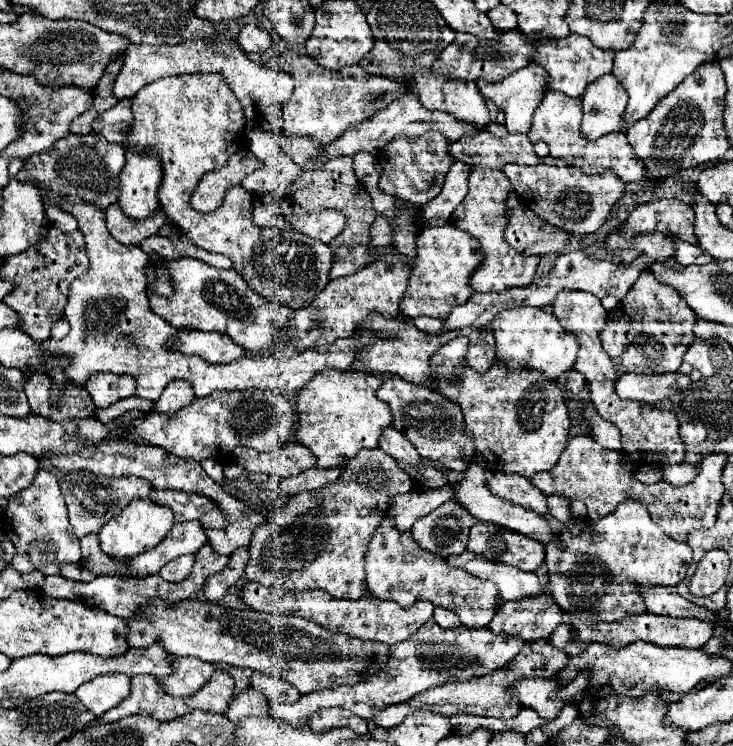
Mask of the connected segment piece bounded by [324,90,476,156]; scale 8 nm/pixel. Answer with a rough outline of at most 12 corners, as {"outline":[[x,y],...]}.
{"outline":[[406,90],[364,124],[324,146],[324,156],[378,154],[398,134],[474,136],[474,126],[426,110]]}

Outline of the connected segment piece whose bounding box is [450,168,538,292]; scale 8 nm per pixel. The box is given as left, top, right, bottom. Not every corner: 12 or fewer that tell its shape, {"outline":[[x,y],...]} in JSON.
{"outline":[[472,168],[450,224],[472,234],[484,260],[474,292],[528,286],[538,256],[504,242],[512,184]]}

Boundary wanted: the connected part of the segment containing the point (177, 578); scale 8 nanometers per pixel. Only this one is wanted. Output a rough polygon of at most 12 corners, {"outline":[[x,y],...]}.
{"outline":[[194,556],[170,560],[158,574],[166,582],[182,582],[192,572]]}

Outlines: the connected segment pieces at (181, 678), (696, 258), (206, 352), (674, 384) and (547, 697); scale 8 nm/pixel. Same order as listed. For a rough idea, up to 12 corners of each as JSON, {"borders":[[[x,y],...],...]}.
{"borders":[[[172,658],[158,678],[176,698],[196,694],[216,672],[198,658]],[[676,242],[674,260],[690,266],[712,262],[700,246]],[[180,330],[176,350],[212,364],[246,356],[228,336]],[[624,372],[620,398],[654,404],[692,384],[680,372],[664,376]],[[516,680],[508,692],[544,720],[570,702],[556,694],[556,680]]]}

